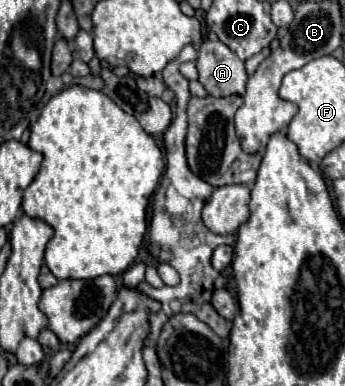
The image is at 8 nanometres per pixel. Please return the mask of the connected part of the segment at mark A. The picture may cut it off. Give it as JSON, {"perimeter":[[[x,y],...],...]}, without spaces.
{"perimeter":[[[206,39],[198,49],[196,59],[198,81],[212,97],[242,95],[248,75],[240,61],[224,43]]]}

